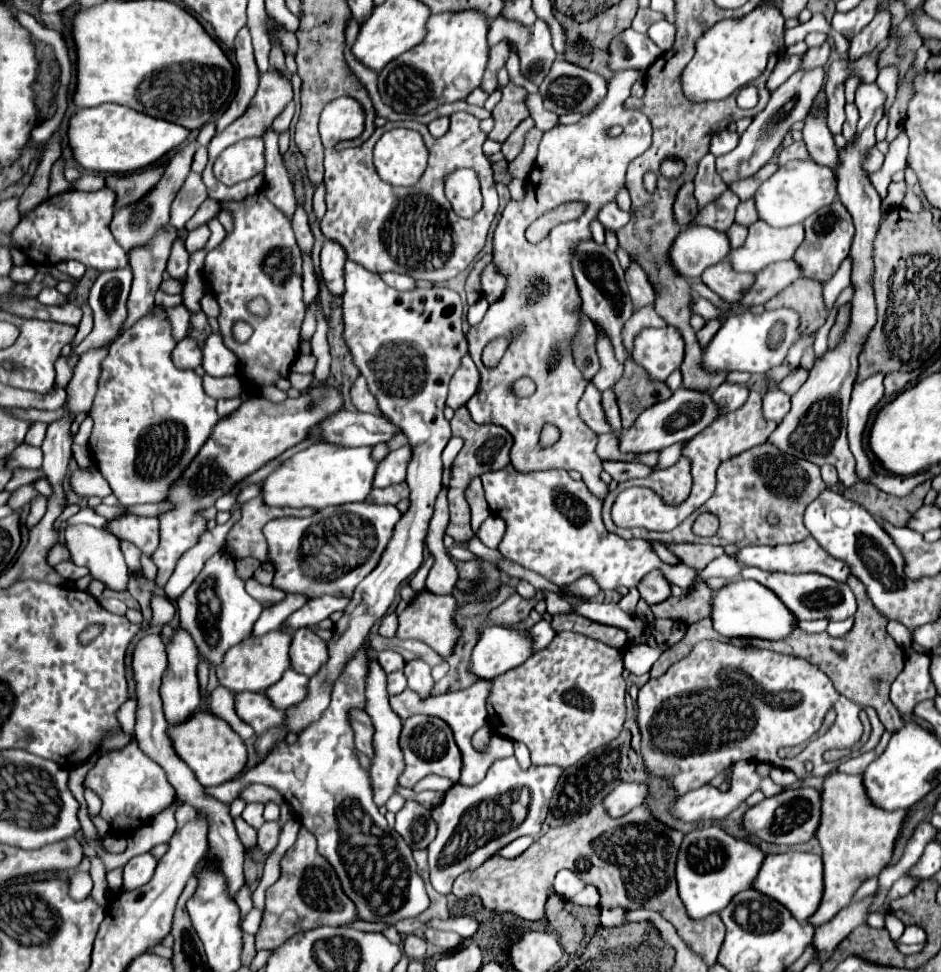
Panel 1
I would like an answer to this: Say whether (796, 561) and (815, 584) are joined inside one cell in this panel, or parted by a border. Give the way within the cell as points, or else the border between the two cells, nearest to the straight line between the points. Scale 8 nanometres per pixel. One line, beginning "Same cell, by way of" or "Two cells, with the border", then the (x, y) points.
Two cells, with the border (745, 566), (757, 567), (769, 572), (820, 574), (837, 582), (846, 582)

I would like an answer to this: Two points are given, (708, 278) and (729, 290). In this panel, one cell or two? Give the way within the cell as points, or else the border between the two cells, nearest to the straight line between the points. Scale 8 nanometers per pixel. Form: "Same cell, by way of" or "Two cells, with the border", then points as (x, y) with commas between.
Same cell, by way of (724, 289)

